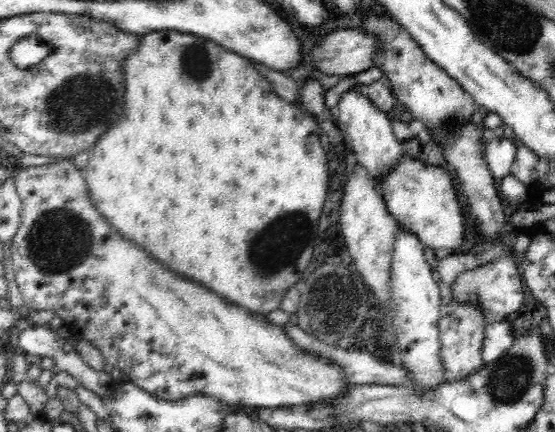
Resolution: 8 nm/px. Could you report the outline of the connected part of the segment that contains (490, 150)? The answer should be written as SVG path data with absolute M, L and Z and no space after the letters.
M494 138L489 143L484 144L483 157L496 186L504 175L510 173L515 154L516 149L510 139Z

